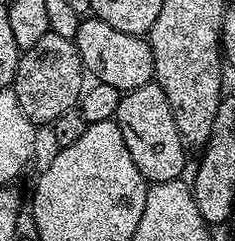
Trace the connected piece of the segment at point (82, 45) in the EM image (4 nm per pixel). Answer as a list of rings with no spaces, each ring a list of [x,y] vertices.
[[[97,17],[83,18],[80,29],[73,39],[78,47],[78,52],[82,58],[82,66],[87,72],[94,74],[93,78],[104,85],[112,85],[120,92],[128,92],[132,89],[140,89],[140,85],[151,82],[154,79],[154,58],[149,42],[141,35],[129,35],[120,33],[120,29],[112,29],[108,21]]]

